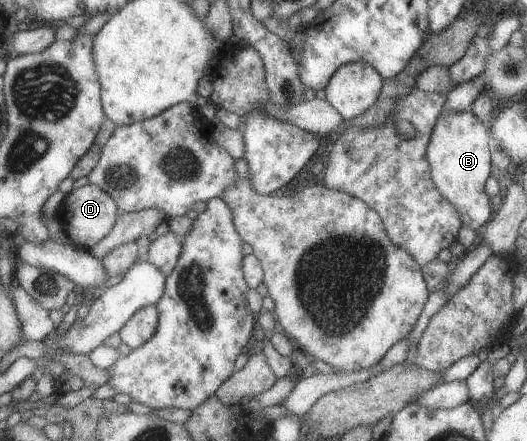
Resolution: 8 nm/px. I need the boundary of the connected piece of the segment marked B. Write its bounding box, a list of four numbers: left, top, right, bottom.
[425,107,494,232]

